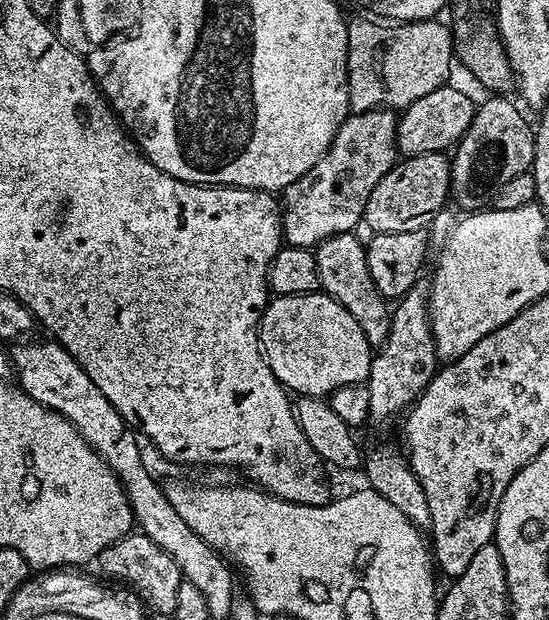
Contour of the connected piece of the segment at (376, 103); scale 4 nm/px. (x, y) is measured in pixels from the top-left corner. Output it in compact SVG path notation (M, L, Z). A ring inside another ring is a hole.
M372 16L364 17L368 18L355 19L353 17L348 24L348 104L355 113L361 114L367 110L375 110L377 108L403 108L409 106L414 104L414 100L426 96L426 92L434 92L434 88L445 85L449 81L448 73L452 70L452 62L454 66L454 34L449 27L447 30L440 23L440 20L427 18L421 22L394 22L391 20L377 20Z

